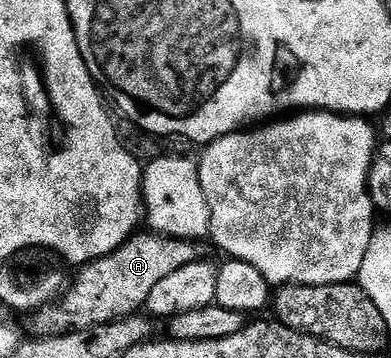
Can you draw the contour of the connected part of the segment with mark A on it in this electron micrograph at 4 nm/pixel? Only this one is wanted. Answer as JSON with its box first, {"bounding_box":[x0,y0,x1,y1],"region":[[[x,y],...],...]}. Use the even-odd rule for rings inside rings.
{"bounding_box":[29,231,204,337],"region":[[[139,231],[125,241],[116,251],[104,255],[95,261],[89,261],[77,270],[78,279],[74,286],[67,288],[64,295],[53,303],[47,303],[40,309],[29,314],[31,334],[34,337],[59,337],[65,333],[84,331],[88,327],[100,327],[104,323],[119,321],[125,317],[133,317],[145,306],[148,295],[160,284],[167,275],[180,271],[180,267],[188,267],[188,263],[203,260],[204,253],[192,241],[181,241],[175,237],[159,237],[153,231]]]}

